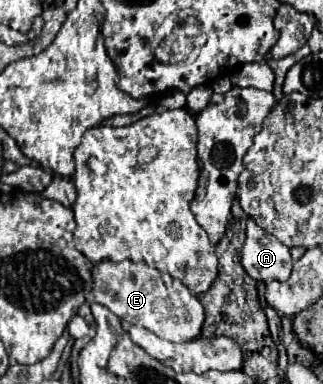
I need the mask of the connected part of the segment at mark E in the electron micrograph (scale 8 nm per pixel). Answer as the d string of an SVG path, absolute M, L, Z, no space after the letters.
M102 260L94 268L94 300L110 308L118 318L136 322L170 342L190 342L200 338L206 310L196 296L180 282L146 262Z

